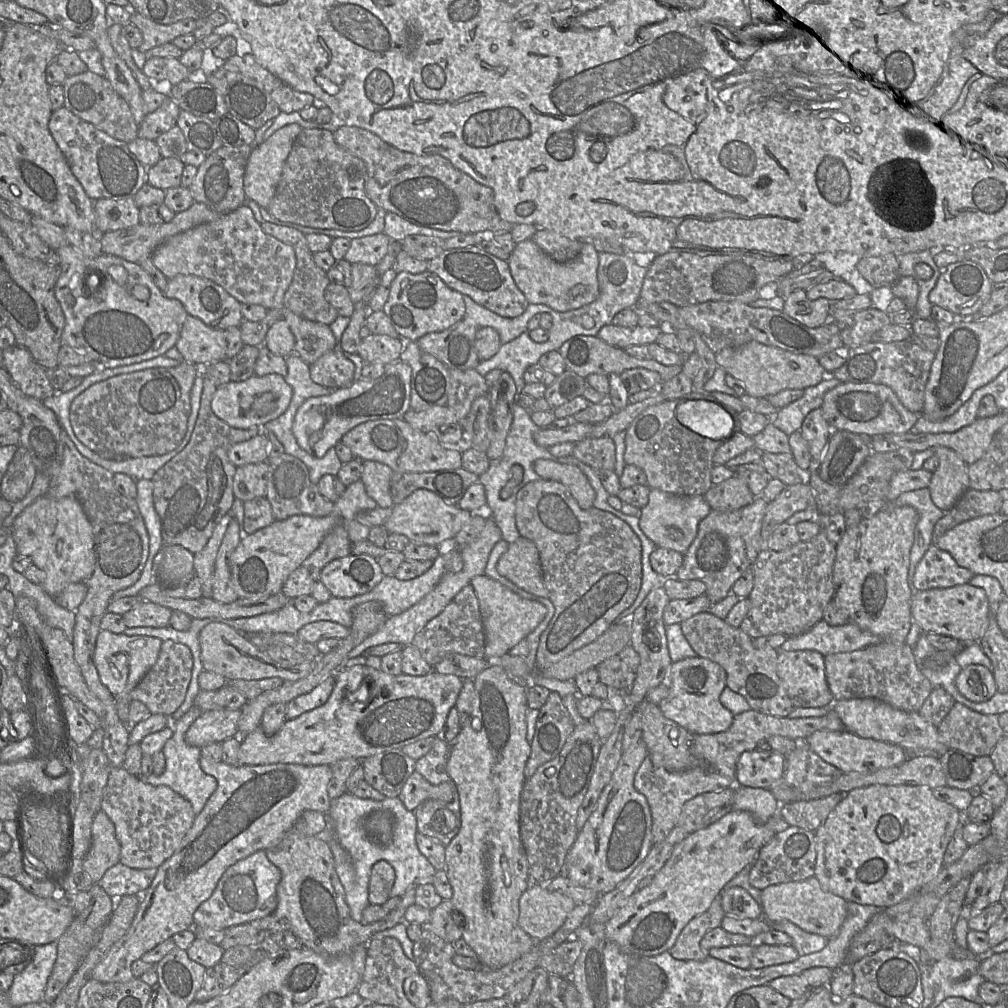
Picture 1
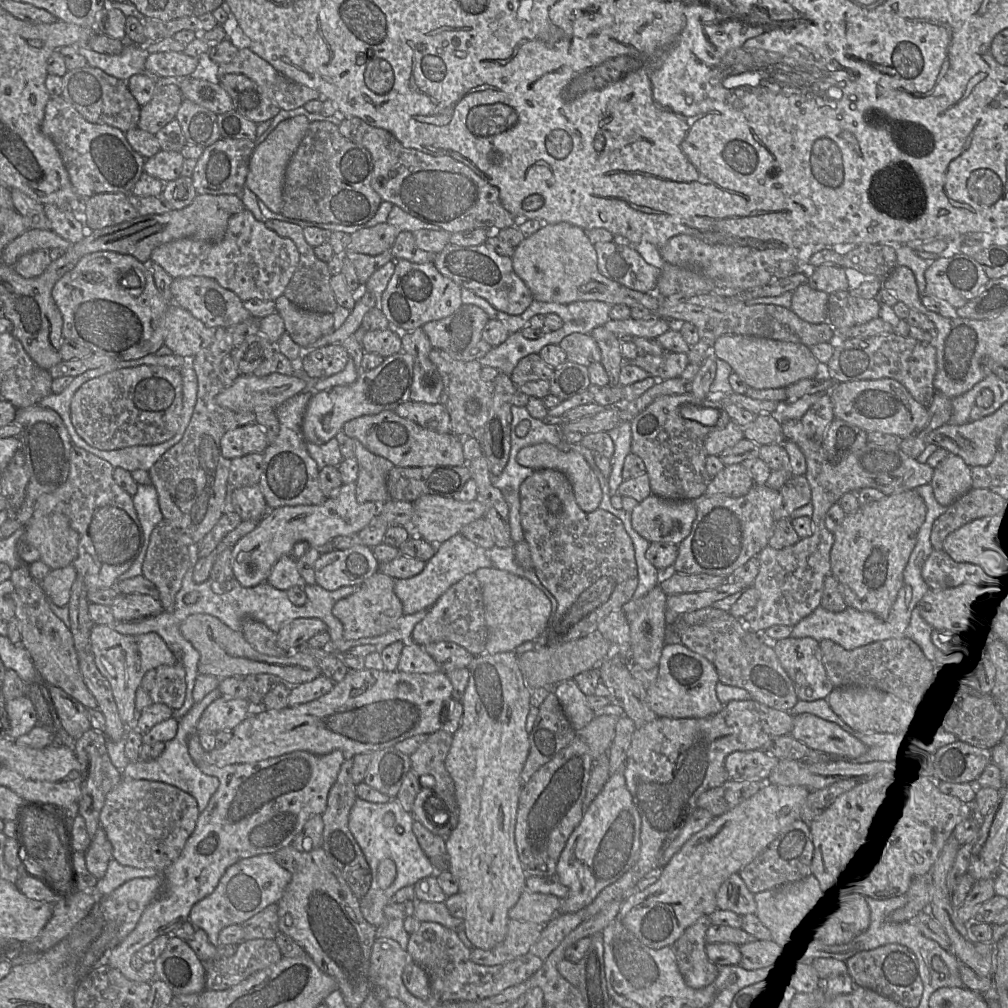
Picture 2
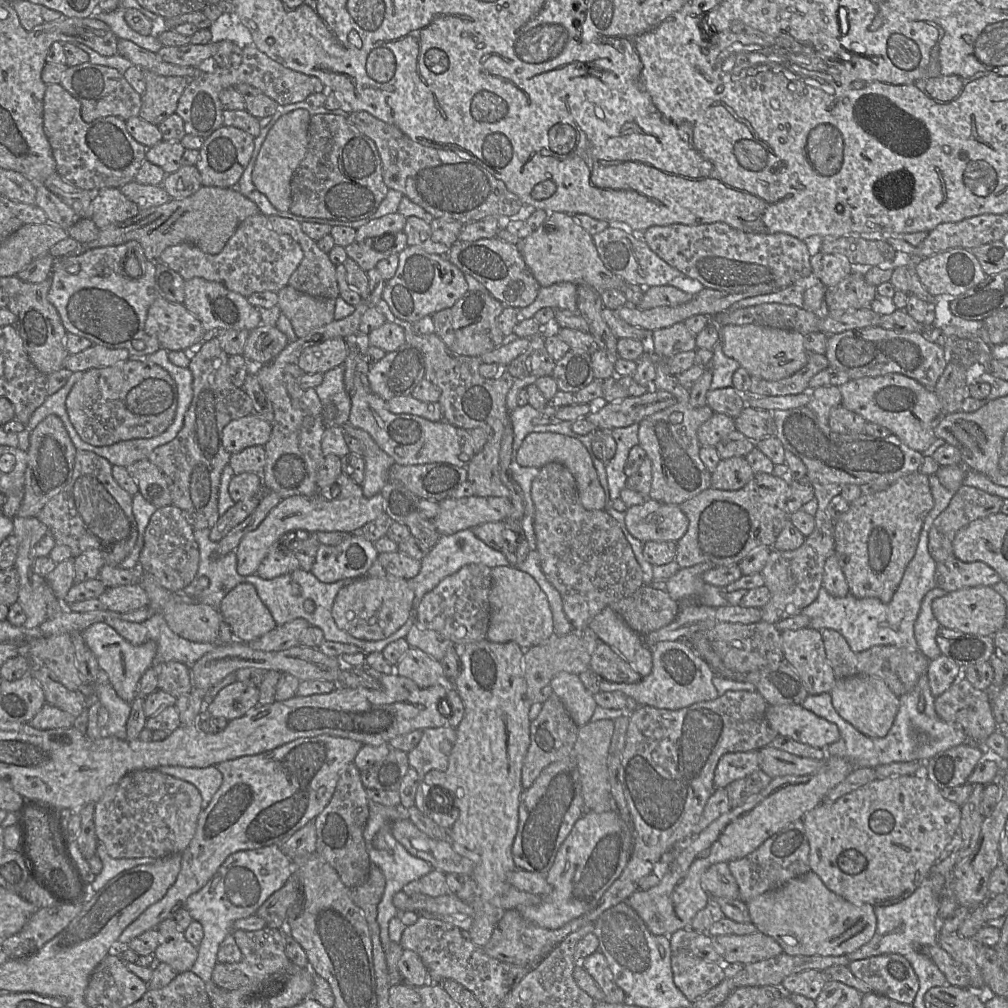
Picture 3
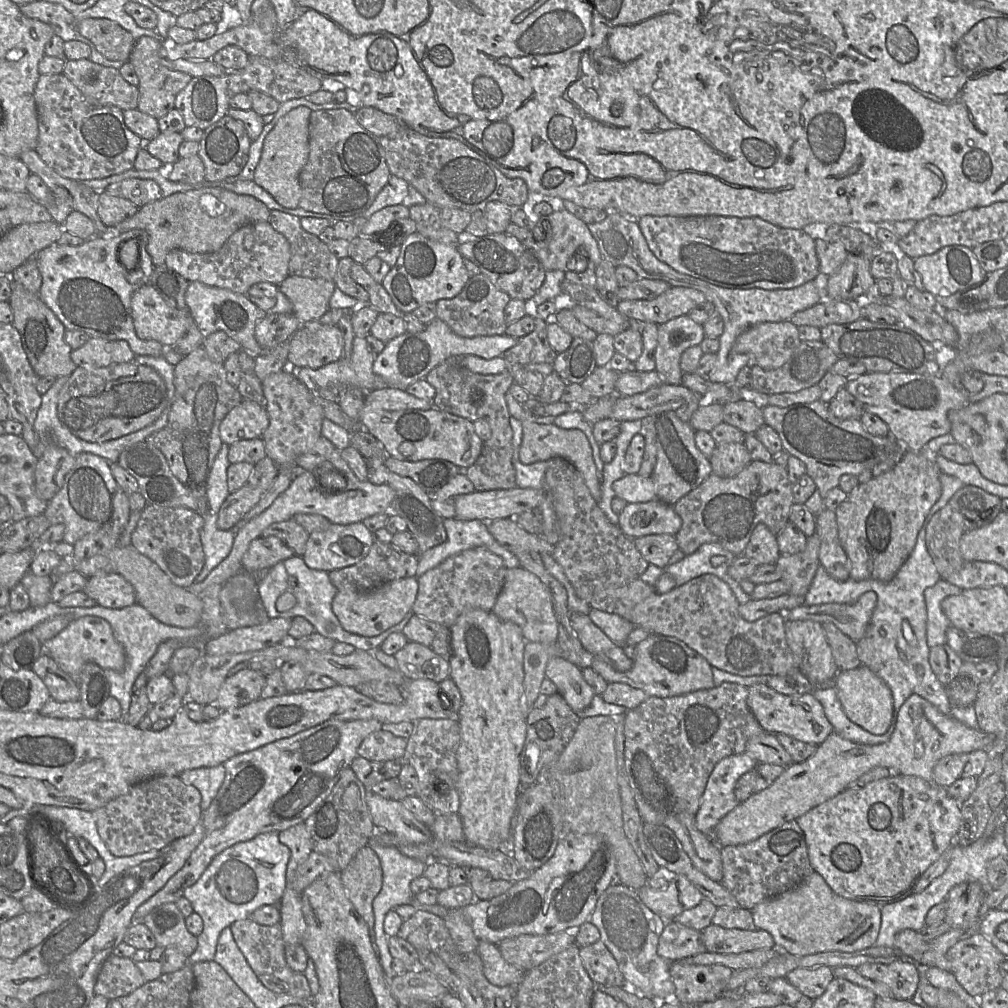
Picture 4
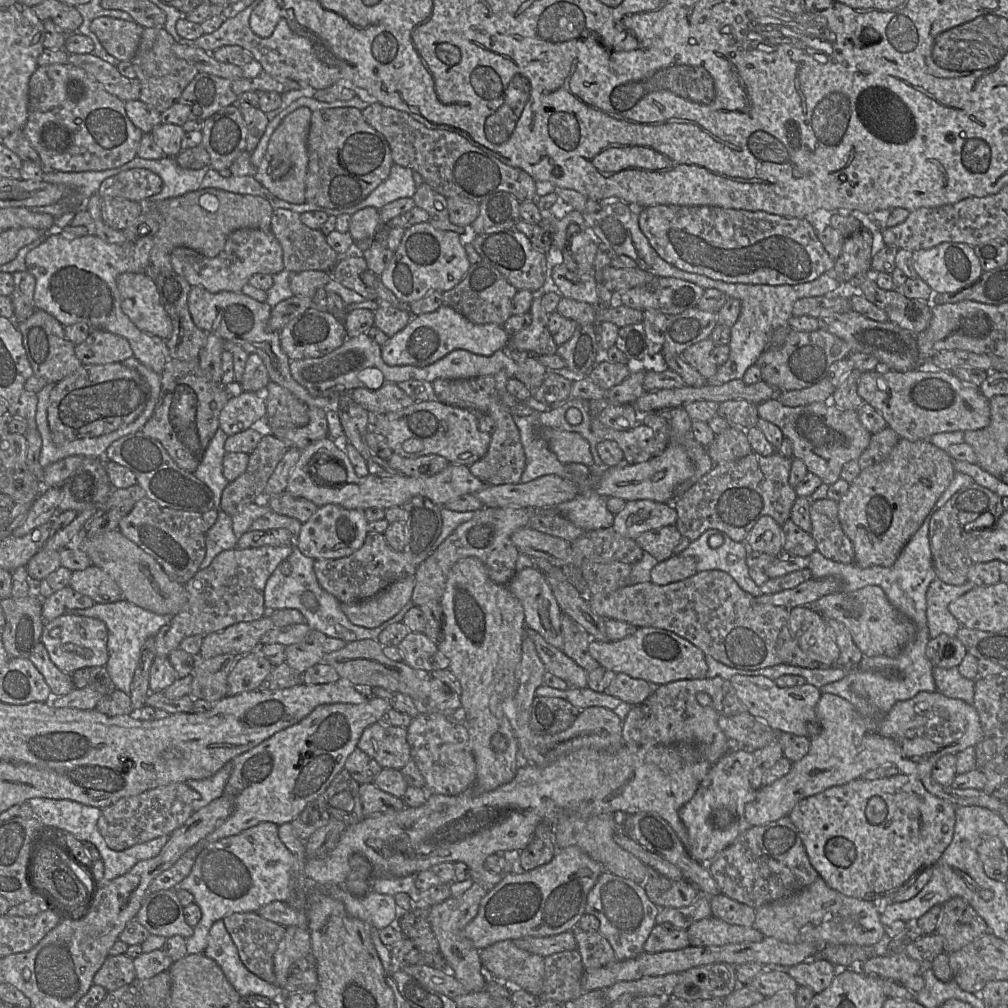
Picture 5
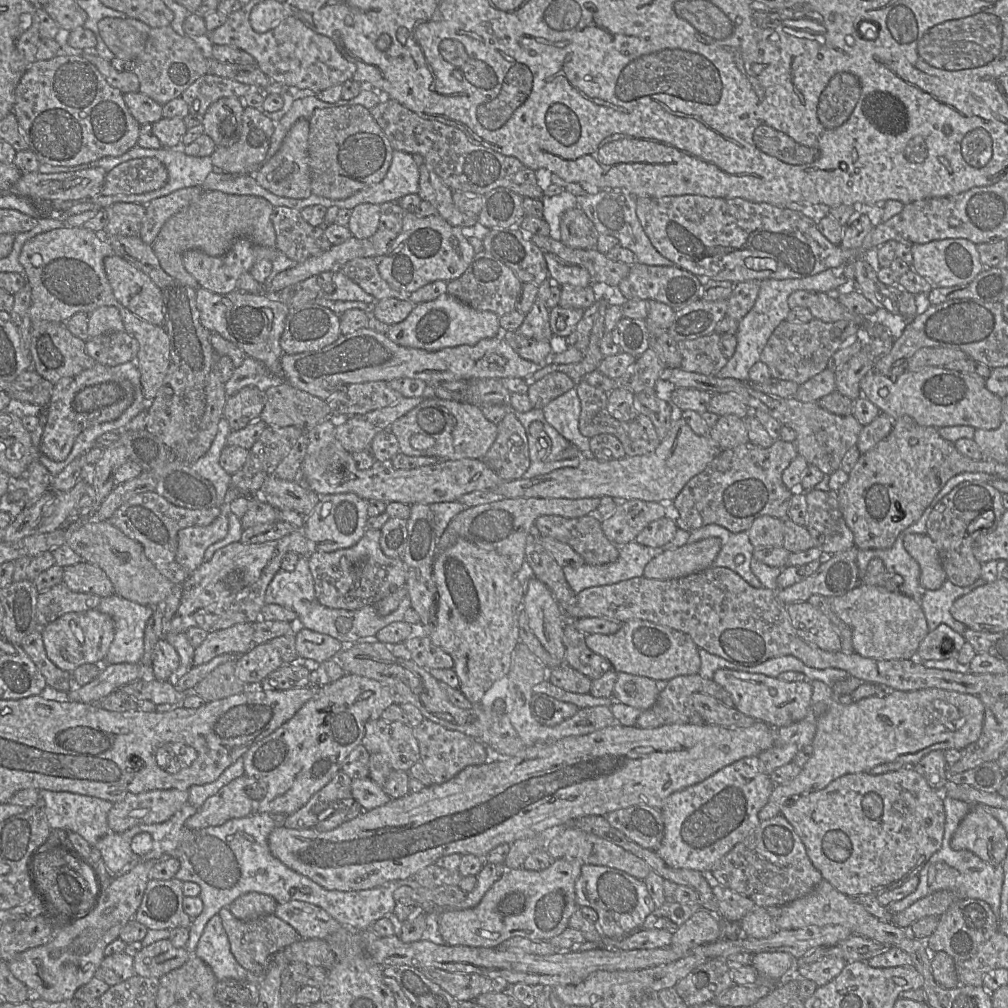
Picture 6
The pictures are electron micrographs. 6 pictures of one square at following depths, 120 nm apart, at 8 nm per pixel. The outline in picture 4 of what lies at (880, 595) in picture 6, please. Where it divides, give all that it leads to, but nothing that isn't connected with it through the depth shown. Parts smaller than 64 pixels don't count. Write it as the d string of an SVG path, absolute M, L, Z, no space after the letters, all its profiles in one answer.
M870 590L863 593L856 602L851 604L801 605L785 612L785 614L787 620L813 620L822 624L833 623L844 634L857 642L866 634L877 600L877 594Z

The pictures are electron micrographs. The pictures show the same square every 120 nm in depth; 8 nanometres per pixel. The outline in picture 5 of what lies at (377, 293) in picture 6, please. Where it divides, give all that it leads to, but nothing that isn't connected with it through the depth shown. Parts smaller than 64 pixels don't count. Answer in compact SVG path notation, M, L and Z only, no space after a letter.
M350 256L340 258L331 271L331 277L366 300L376 300L376 292L361 279L361 274L367 270L367 263L363 256Z

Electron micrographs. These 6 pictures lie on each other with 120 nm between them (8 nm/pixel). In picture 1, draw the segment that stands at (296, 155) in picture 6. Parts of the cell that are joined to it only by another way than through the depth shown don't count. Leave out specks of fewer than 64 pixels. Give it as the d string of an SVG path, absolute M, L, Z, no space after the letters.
M287 124L254 148L246 165L243 188L246 200L267 208L275 194L286 161L302 127Z

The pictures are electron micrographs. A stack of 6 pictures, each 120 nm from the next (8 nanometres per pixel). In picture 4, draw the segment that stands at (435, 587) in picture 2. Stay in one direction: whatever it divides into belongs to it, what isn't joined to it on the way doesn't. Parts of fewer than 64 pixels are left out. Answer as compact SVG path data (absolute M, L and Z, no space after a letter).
M445 518L443 523L447 533L447 540L419 555L419 565L415 575L417 579L447 558L476 547L485 547L502 558L507 569L520 567L517 556L502 547L489 533L488 522Z

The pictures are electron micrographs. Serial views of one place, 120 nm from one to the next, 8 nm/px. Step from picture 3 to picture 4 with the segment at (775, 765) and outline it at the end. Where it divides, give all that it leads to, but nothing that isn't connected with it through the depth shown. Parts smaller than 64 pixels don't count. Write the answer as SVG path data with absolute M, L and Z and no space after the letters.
M764 732L751 738L744 753L750 754L759 763L768 763L788 767L794 761L790 754L778 741L776 734Z

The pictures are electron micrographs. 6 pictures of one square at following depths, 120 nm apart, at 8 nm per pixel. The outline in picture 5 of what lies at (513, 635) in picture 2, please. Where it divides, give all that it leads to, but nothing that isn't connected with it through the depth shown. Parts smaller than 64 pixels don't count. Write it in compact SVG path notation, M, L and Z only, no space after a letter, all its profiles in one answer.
M536 567L524 568L515 573L507 586L522 604L525 629L535 630L547 643L562 649L563 612L543 574Z

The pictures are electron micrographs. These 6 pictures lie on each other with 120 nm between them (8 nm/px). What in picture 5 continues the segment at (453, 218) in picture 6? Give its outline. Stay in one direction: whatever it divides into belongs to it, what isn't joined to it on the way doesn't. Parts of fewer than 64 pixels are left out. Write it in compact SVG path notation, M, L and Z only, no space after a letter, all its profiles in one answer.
M423 182L412 197L415 206L425 210L429 215L428 222L436 229L443 231L453 231L460 236L465 232L465 228L450 222L447 198L436 192L428 184Z

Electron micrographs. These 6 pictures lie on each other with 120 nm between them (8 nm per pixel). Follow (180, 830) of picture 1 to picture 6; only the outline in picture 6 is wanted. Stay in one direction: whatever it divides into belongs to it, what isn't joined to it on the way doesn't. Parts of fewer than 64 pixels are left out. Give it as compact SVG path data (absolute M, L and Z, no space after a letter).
M166 789L128 794L108 812L108 826L114 832L122 833L136 825L162 823L188 801L188 790Z

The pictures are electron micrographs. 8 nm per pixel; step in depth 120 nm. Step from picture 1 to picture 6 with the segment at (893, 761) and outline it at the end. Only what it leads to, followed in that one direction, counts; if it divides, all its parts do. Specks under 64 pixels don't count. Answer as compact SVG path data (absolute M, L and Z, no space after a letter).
M726 668L718 669L713 680L730 693L740 712L775 729L797 723L811 711L813 688L809 680L789 682L761 673Z

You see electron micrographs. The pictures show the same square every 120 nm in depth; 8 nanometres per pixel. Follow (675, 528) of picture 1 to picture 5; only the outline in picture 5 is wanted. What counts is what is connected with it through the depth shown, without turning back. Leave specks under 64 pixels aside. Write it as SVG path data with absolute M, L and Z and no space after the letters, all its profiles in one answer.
M633 500L627 501L621 511L614 515L612 529L623 537L635 539L645 531L675 525L676 521L673 502Z

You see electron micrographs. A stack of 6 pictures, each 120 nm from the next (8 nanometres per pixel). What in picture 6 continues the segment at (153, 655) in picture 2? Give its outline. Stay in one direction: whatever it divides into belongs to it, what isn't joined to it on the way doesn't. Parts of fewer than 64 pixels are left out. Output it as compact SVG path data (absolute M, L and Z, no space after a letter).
M97 608L85 612L64 614L42 628L44 648L48 658L69 673L87 663L100 664L114 639L114 622Z

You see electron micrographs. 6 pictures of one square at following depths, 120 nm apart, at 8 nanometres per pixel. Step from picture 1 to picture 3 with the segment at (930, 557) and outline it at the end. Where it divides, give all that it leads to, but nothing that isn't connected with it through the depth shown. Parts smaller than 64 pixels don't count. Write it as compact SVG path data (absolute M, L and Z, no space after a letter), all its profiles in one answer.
M950 557L937 562L935 585L947 592L967 587L993 586L1002 581L998 572L985 562L964 562L957 557Z

